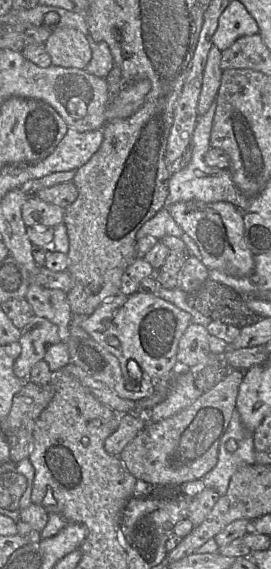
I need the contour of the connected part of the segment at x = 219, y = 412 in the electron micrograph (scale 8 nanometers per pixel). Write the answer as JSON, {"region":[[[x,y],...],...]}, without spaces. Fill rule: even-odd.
{"region":[[[229,370],[218,384],[203,392],[187,408],[166,419],[147,423],[144,430],[119,455],[128,472],[137,480],[143,481],[152,487],[166,483],[191,483],[190,489],[194,490],[195,485],[201,485],[201,479],[217,464],[220,441],[229,426],[232,413],[236,409],[237,395],[244,372]]]}

